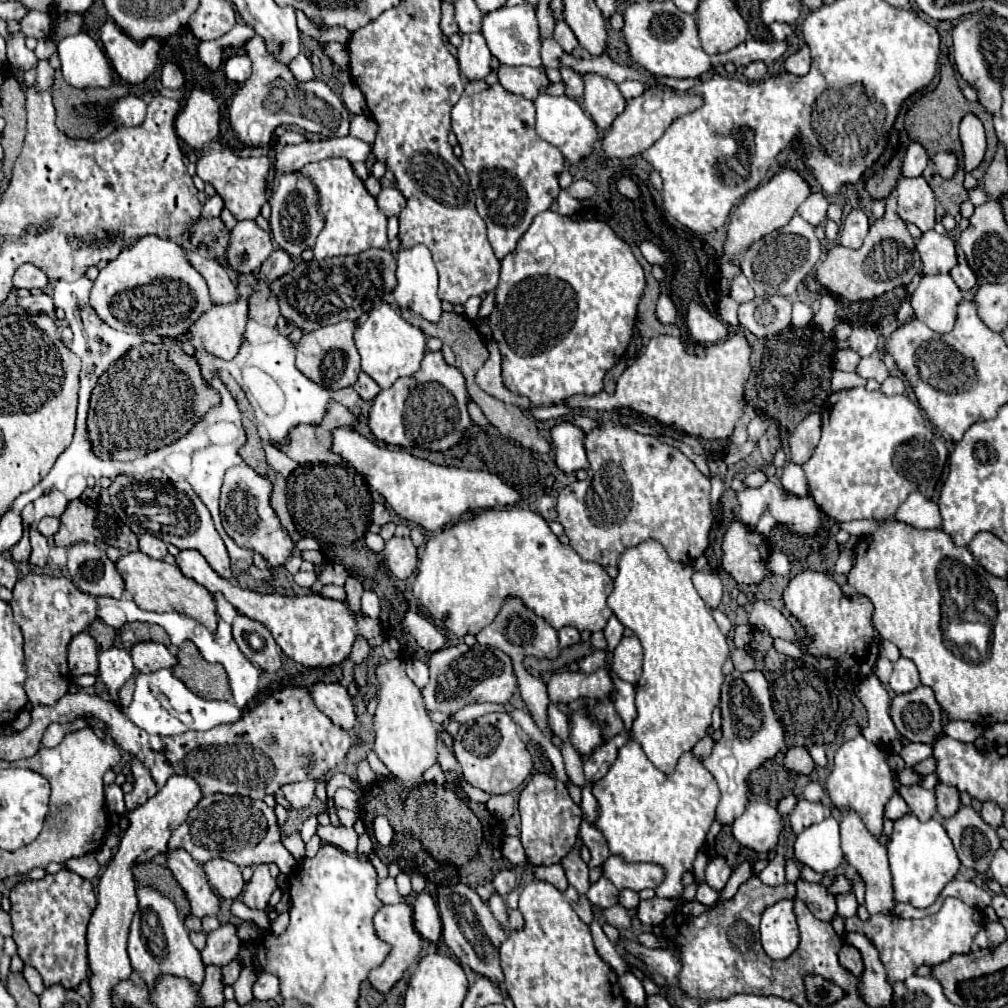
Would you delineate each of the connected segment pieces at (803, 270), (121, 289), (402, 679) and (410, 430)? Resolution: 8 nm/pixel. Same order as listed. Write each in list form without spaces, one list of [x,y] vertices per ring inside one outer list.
[[[794,214],[792,220],[782,226],[778,232],[766,236],[758,242],[754,242],[746,254],[744,254],[744,262],[740,264],[744,276],[748,278],[750,286],[754,288],[756,296],[764,296],[770,298],[774,294],[778,296],[794,296],[798,284],[804,282],[804,278],[808,276],[808,272],[816,266],[816,262],[820,260],[820,242],[816,238],[816,228],[812,224],[808,224],[800,214]]]
[[[144,236],[100,270],[90,292],[90,306],[114,330],[156,338],[184,334],[212,308],[212,302],[204,278],[188,264],[184,250],[176,242]]]
[[[398,658],[380,664],[376,668],[376,678],[380,682],[378,690],[378,708],[374,714],[374,730],[376,742],[374,752],[386,764],[386,768],[404,784],[420,784],[422,774],[436,764],[438,750],[438,728],[430,720],[428,710],[424,708],[420,688],[406,676],[404,662]]]
[[[428,352],[416,374],[398,378],[394,386],[374,398],[368,422],[372,434],[386,444],[448,450],[460,442],[462,432],[470,426],[466,402],[468,392],[460,370],[448,366],[440,352]]]

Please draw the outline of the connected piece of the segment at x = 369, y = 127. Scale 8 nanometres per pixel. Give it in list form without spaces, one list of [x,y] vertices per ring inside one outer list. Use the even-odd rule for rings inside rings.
[[[368,114],[354,116],[352,122],[350,122],[350,136],[372,144],[374,138],[376,138],[376,122],[374,122],[374,118],[368,116]]]

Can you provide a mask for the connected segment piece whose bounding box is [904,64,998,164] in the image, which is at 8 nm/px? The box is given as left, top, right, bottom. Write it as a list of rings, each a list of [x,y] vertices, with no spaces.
[[[942,66],[940,68],[940,84],[936,86],[936,90],[928,92],[926,96],[922,96],[906,114],[906,132],[908,136],[914,140],[914,142],[920,142],[930,154],[936,154],[936,152],[942,152],[942,150],[954,150],[954,154],[960,154],[960,140],[958,140],[958,124],[960,120],[966,116],[966,114],[974,114],[982,120],[984,128],[986,128],[986,138],[988,138],[988,156],[986,156],[986,164],[990,162],[990,156],[996,152],[996,134],[994,134],[994,126],[992,126],[992,116],[976,102],[968,102],[960,88],[958,88],[958,82],[956,82],[956,76],[954,76],[954,70],[952,66]]]

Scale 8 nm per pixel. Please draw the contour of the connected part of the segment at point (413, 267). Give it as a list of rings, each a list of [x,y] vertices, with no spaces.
[[[418,244],[410,250],[402,250],[398,256],[396,278],[398,278],[396,290],[392,294],[386,294],[382,298],[382,303],[390,304],[396,310],[412,310],[414,314],[426,318],[428,322],[438,322],[442,316],[442,304],[438,298],[438,272],[432,262],[430,250],[422,244]]]

